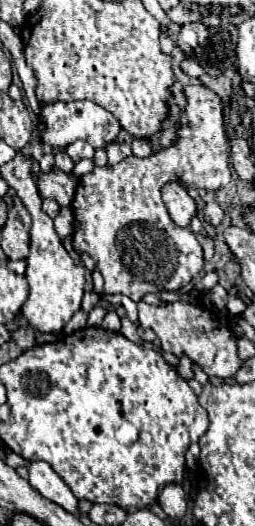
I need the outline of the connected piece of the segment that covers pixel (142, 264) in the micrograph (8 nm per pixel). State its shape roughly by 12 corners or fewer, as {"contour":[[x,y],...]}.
{"contour":[[187,86],[173,148],[81,176],[73,246],[103,294],[181,290],[203,250],[161,186],[229,184],[219,96]]}

